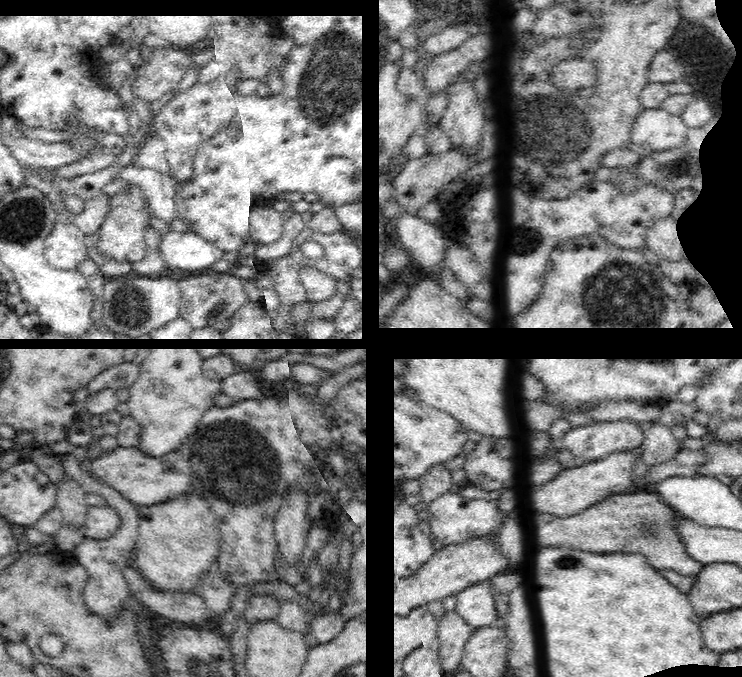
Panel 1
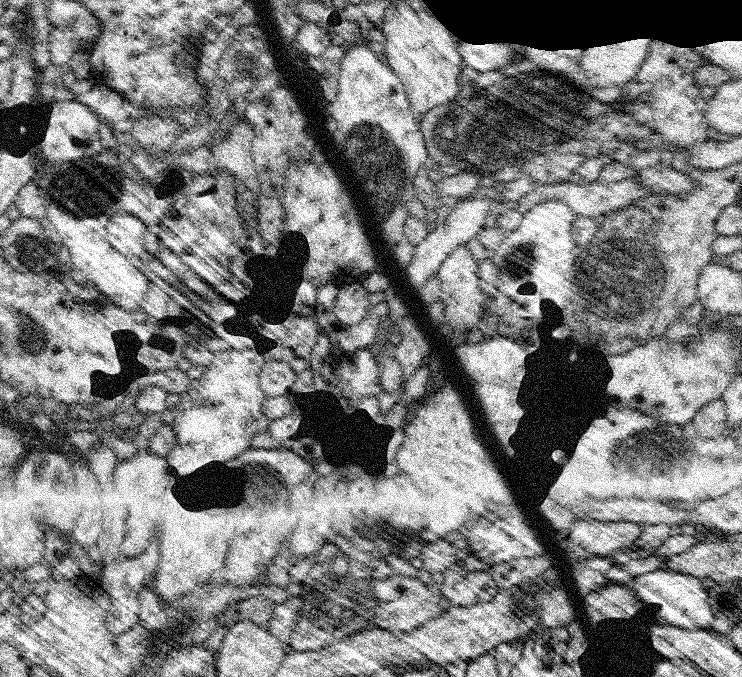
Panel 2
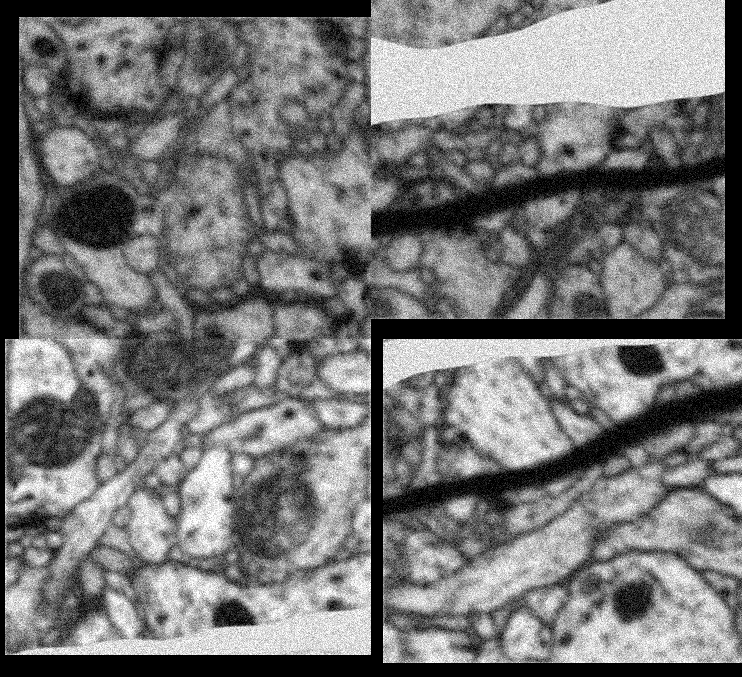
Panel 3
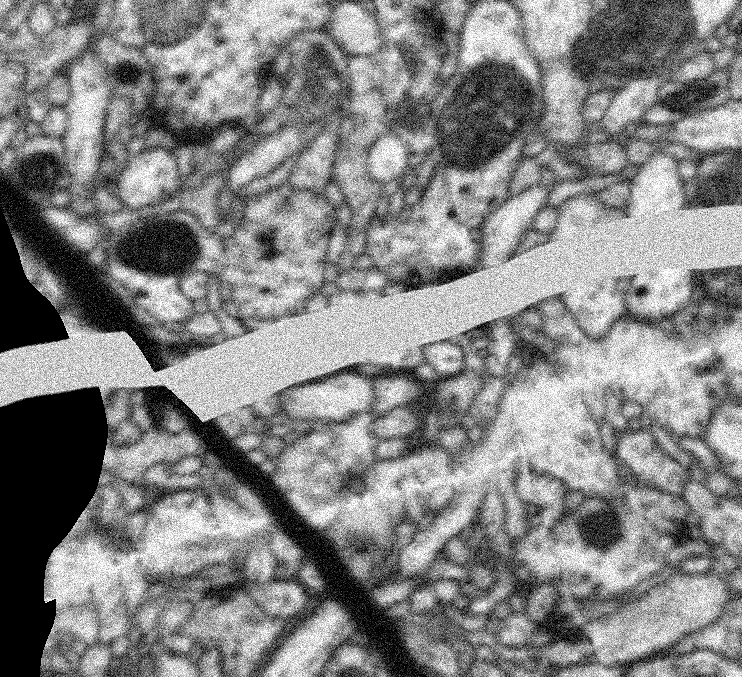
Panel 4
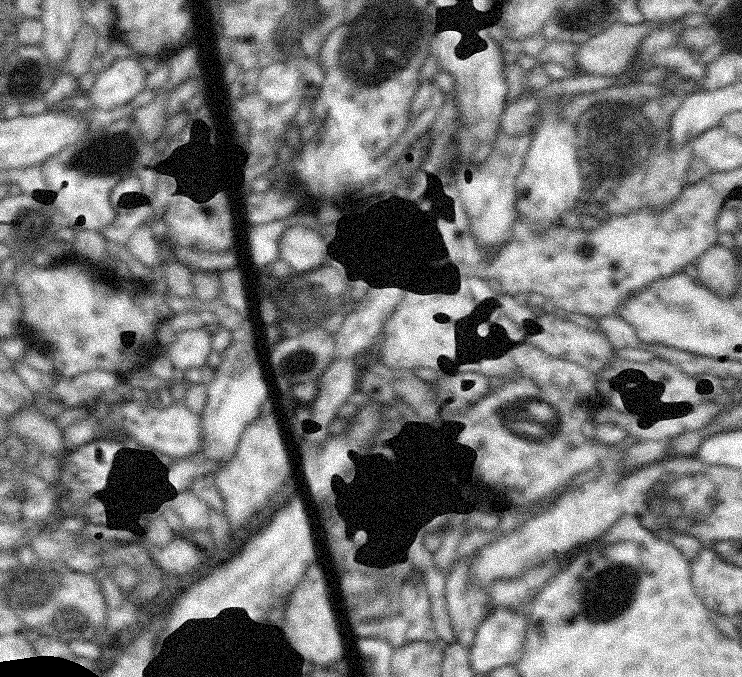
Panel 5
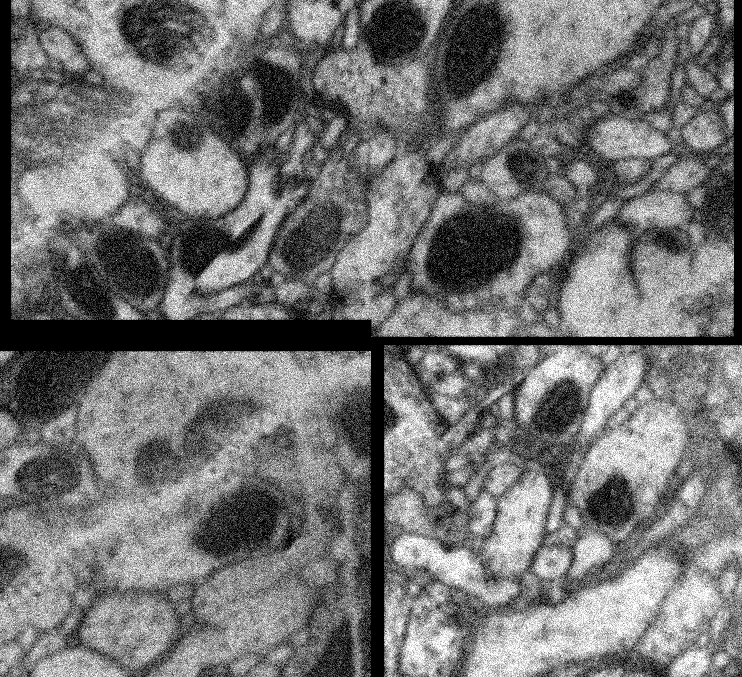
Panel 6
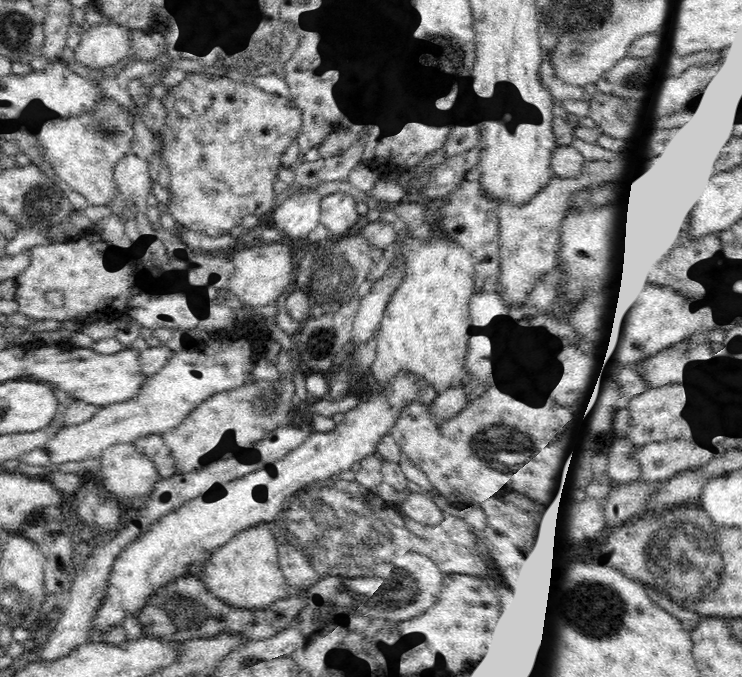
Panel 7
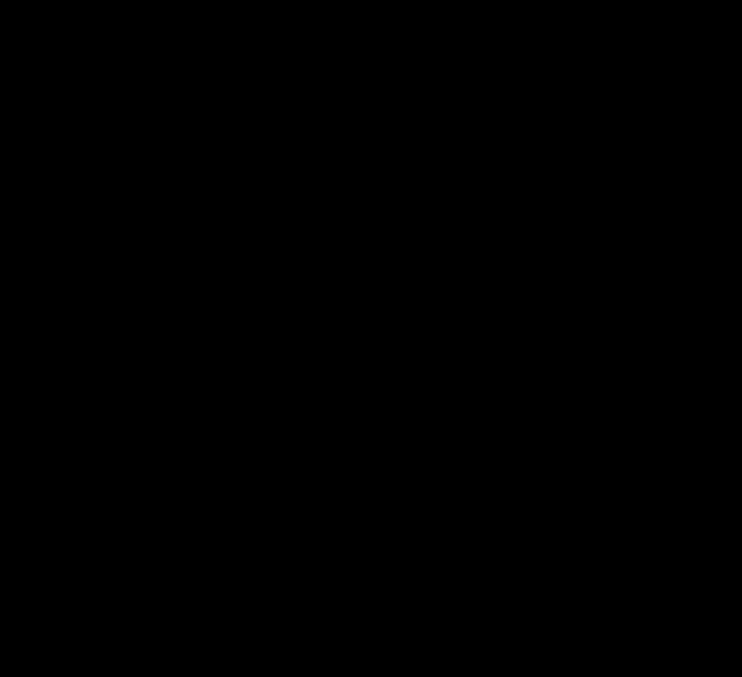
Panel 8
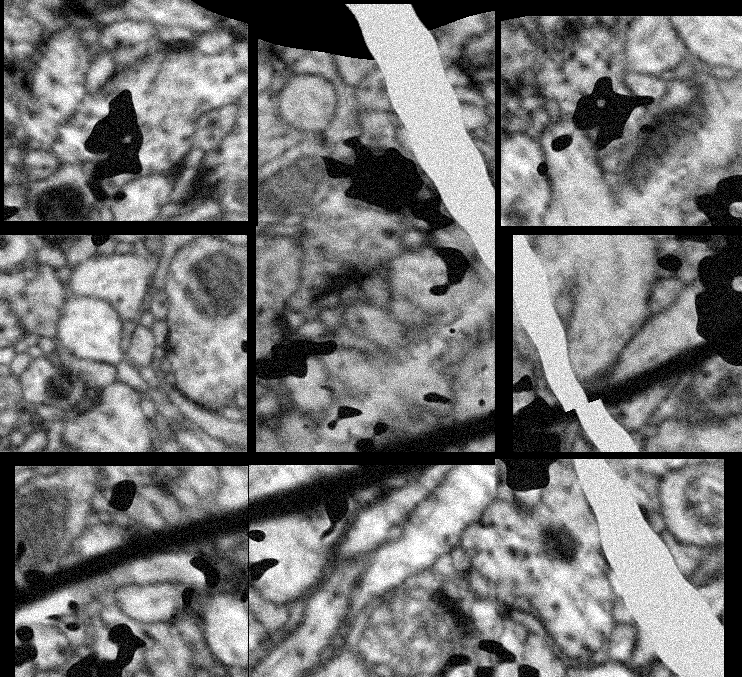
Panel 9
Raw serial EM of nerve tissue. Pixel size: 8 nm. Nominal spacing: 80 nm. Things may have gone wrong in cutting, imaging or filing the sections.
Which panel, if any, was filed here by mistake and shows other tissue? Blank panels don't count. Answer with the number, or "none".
6

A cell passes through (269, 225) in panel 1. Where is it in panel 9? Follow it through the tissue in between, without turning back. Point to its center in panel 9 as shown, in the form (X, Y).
(352, 367)

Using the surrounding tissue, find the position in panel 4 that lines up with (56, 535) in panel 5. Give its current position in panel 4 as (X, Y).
(151, 607)

